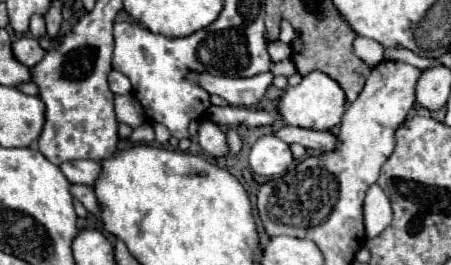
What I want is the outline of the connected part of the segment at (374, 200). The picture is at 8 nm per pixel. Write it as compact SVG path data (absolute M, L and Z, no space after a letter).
M372 185L363 203L363 222L367 239L377 237L392 221L392 207L378 185Z

